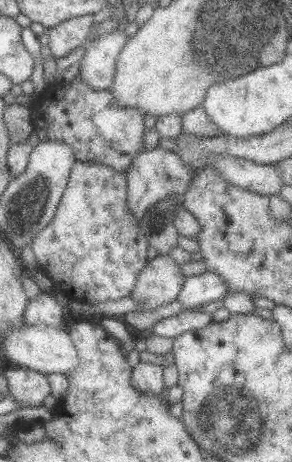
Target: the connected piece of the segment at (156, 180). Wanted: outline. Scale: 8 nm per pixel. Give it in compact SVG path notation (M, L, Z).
M160 145L151 149L142 148L131 159L131 163L125 171L129 211L137 221L140 221L149 206L173 196L183 195L197 172L197 170L189 170L187 166L183 166L183 161L178 158L178 155L171 150L161 148Z

